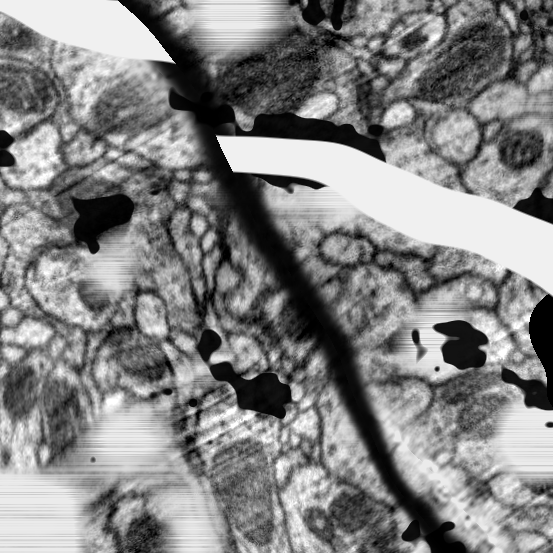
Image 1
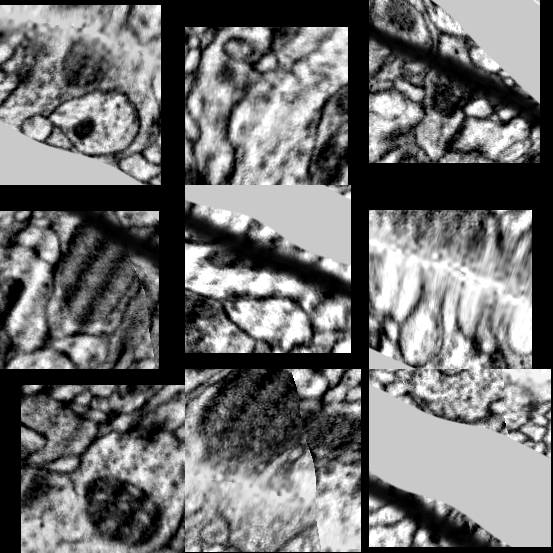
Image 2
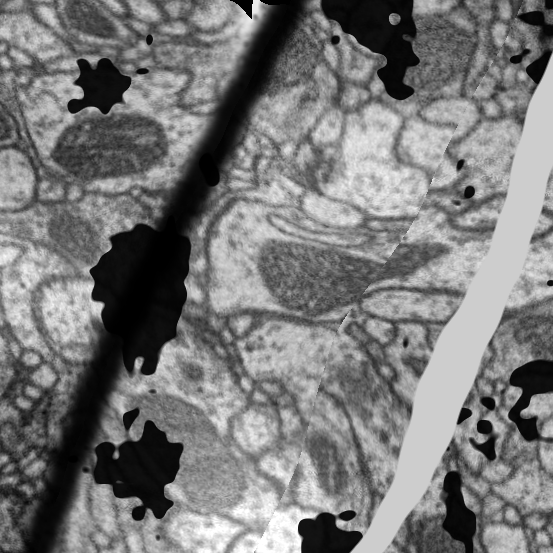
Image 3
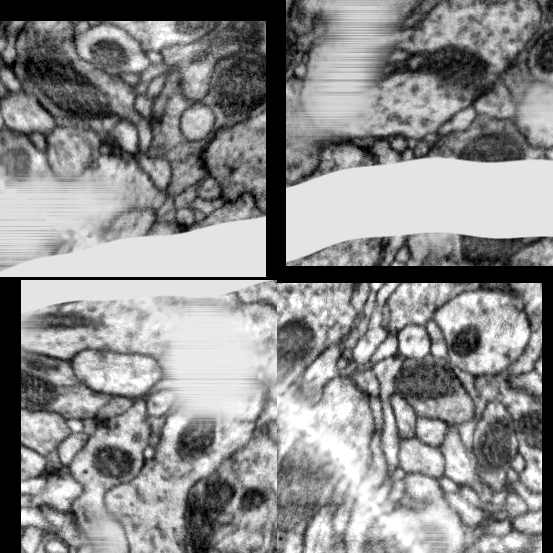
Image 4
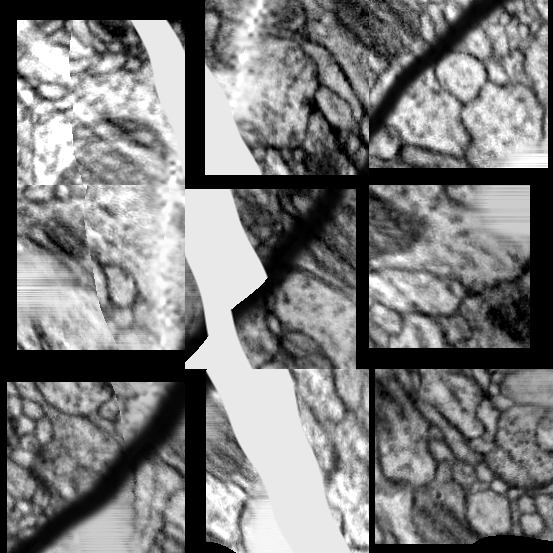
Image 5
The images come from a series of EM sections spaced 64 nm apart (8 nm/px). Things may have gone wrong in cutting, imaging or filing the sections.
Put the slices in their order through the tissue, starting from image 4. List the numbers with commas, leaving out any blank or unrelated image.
4, 1, 2, 3, 5

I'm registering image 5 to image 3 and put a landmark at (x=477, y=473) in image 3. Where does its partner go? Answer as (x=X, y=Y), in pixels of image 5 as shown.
(x=470, y=449)

